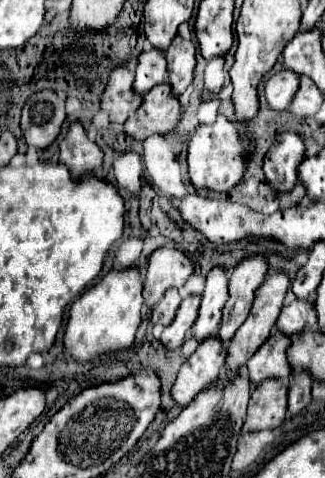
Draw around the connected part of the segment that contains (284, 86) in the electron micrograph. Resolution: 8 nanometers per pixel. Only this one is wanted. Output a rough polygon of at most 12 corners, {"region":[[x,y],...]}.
{"region":[[280,70],[264,82],[272,110],[286,110],[298,90],[298,74]]}

